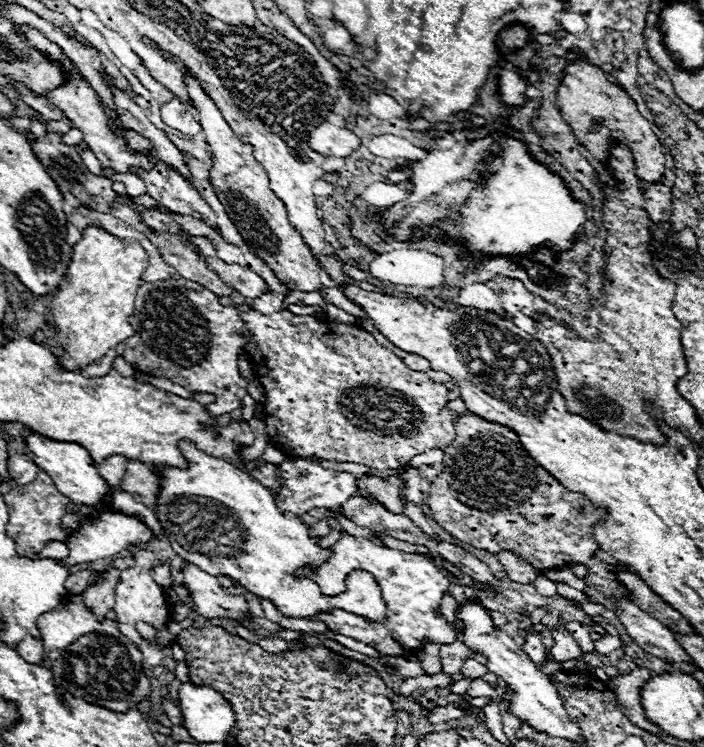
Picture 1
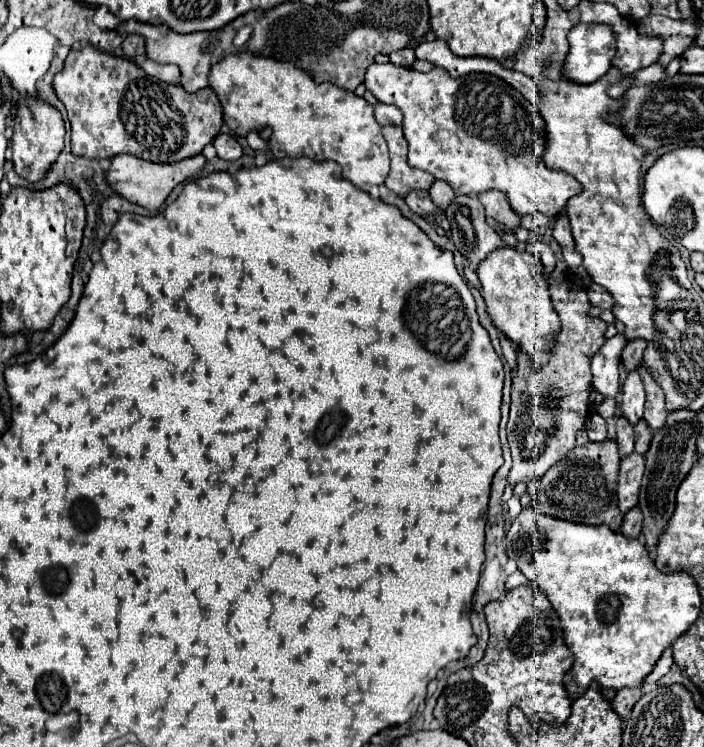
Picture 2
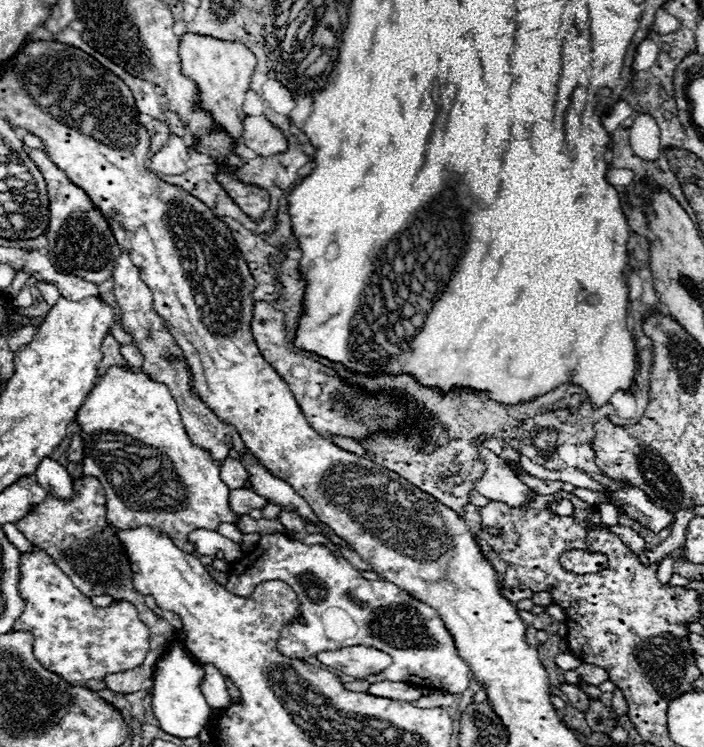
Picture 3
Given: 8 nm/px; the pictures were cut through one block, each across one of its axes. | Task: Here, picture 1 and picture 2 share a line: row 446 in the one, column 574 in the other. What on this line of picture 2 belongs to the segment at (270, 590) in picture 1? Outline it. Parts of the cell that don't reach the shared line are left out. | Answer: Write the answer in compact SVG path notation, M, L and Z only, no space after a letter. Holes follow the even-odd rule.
M388 62L372 64L364 86L378 102L394 104L402 110L402 130L410 148L408 162L430 172L436 180L448 182L454 194L476 196L486 190L500 190L516 214L540 212L556 218L566 208L566 202L582 192L580 182L572 176L546 168L544 120L540 124L536 104L524 100L520 92L492 74L452 78L444 68L416 72Z

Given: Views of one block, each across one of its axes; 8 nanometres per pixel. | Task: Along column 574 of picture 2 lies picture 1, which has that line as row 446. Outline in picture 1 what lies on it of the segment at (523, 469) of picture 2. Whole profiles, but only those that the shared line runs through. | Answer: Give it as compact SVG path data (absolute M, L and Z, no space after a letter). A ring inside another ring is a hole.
M248 310L242 318L254 334L246 352L264 388L262 412L266 422L276 428L270 440L288 448L290 454L300 458L318 456L330 462L358 462L376 470L398 470L412 456L428 448L446 448L454 440L454 412L446 408L450 392L446 384L430 380L426 372L408 368L392 350L380 346L370 332L354 324L296 316L290 310L274 314Z

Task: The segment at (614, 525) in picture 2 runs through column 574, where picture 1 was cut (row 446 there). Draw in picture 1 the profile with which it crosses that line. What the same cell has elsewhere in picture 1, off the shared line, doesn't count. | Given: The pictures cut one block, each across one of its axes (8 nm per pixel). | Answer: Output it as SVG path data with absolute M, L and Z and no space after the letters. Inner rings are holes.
M472 412L458 414L456 440L452 440L452 444L444 450L444 472L448 484L460 492L460 496L452 496L450 502L444 502L444 498L440 500L440 490L430 490L428 506L432 510L432 518L450 536L494 554L500 550L514 550L538 572L544 572L548 568L562 568L570 562L586 562L598 550L592 534L592 524L604 520L606 510L594 508L584 494L566 490L552 474L540 468L536 460L532 460L522 448L512 428L482 420Z

